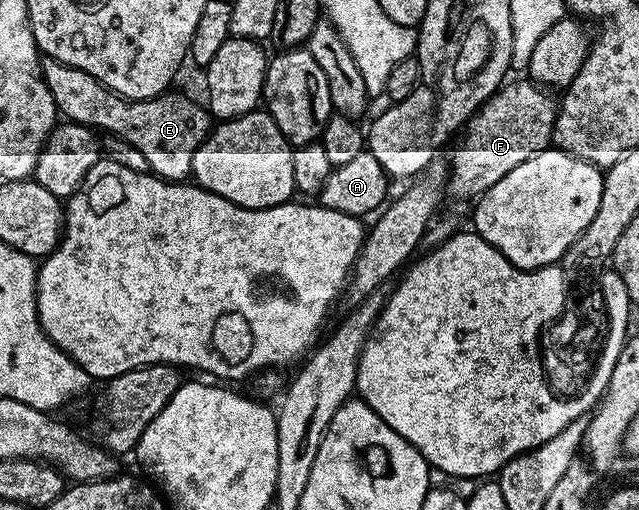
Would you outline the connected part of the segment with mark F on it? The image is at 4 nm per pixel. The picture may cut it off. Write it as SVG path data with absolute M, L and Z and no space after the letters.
M509 80L501 85L464 126L464 142L450 156L447 192L451 196L469 202L479 199L487 189L494 187L494 183L498 183L498 179L502 179L502 175L510 175L518 163L534 159L534 155L552 145L557 98L547 88L523 80Z

